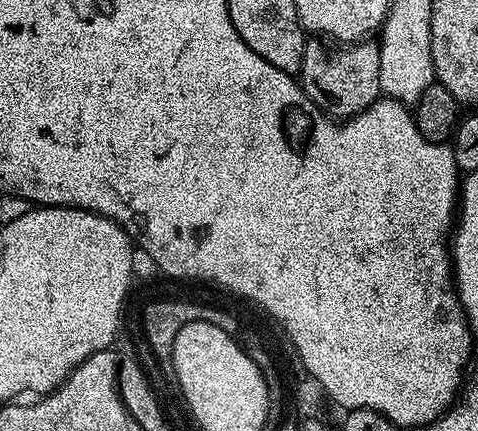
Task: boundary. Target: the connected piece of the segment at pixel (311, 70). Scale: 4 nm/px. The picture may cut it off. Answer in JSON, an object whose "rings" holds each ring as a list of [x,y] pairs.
{"rings":[[[319,39],[308,40],[297,77],[309,99],[324,113],[336,118],[356,117],[380,96],[381,55],[374,40],[364,39],[339,47],[336,53],[323,49]]]}

